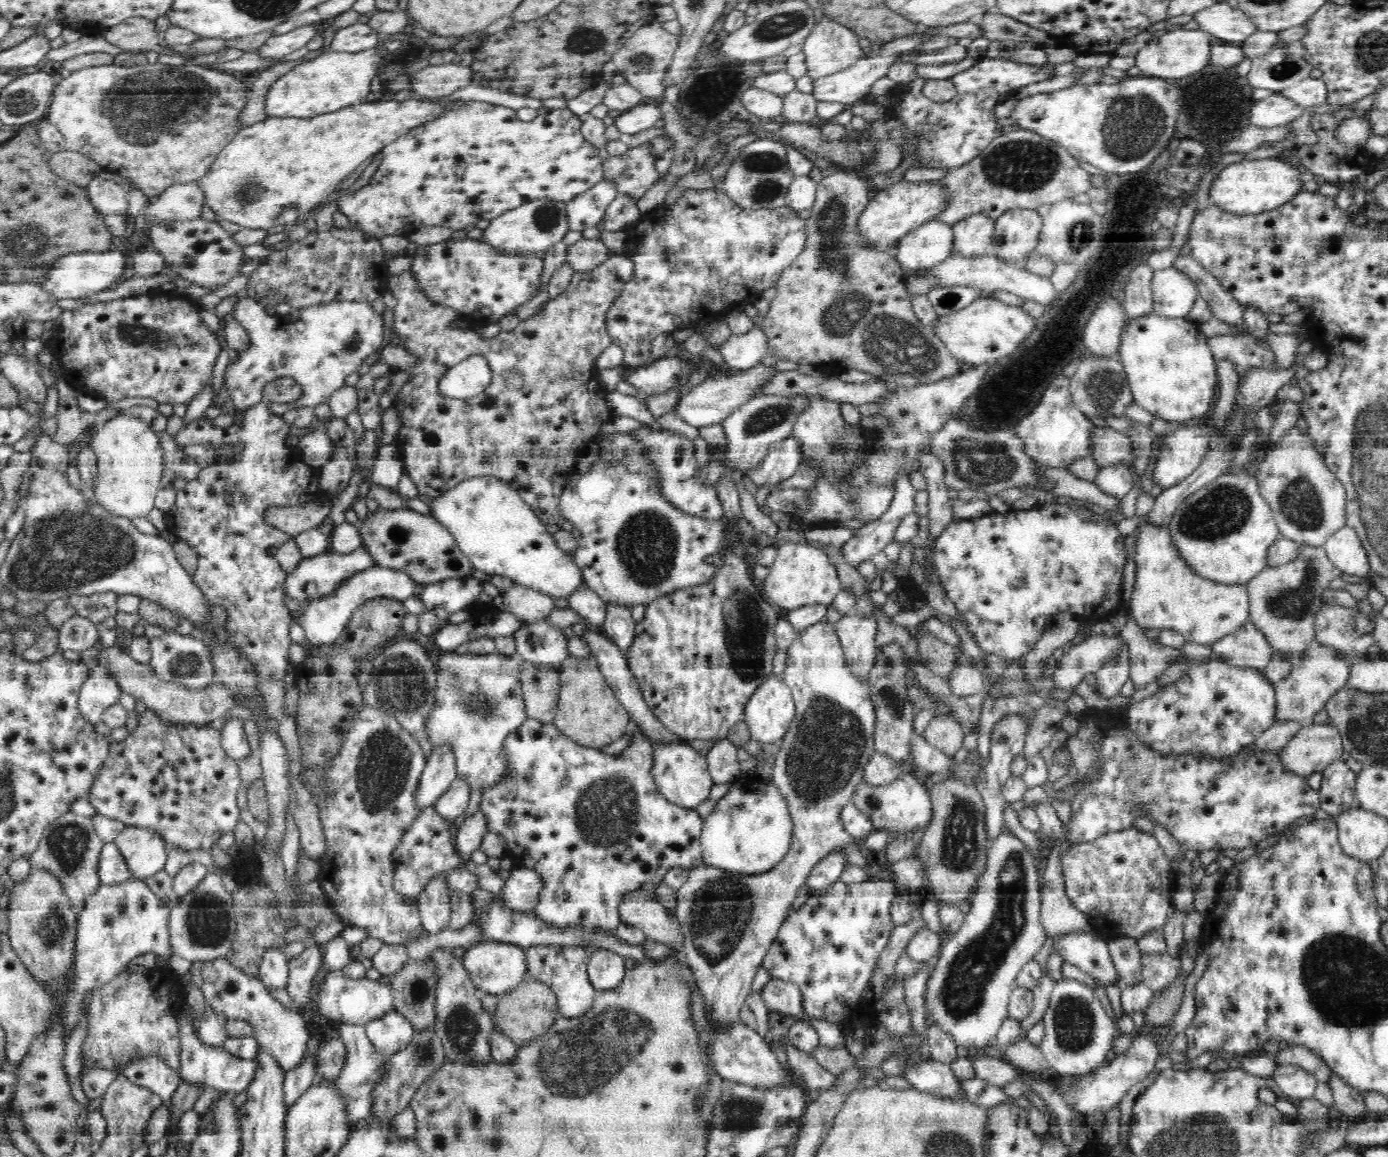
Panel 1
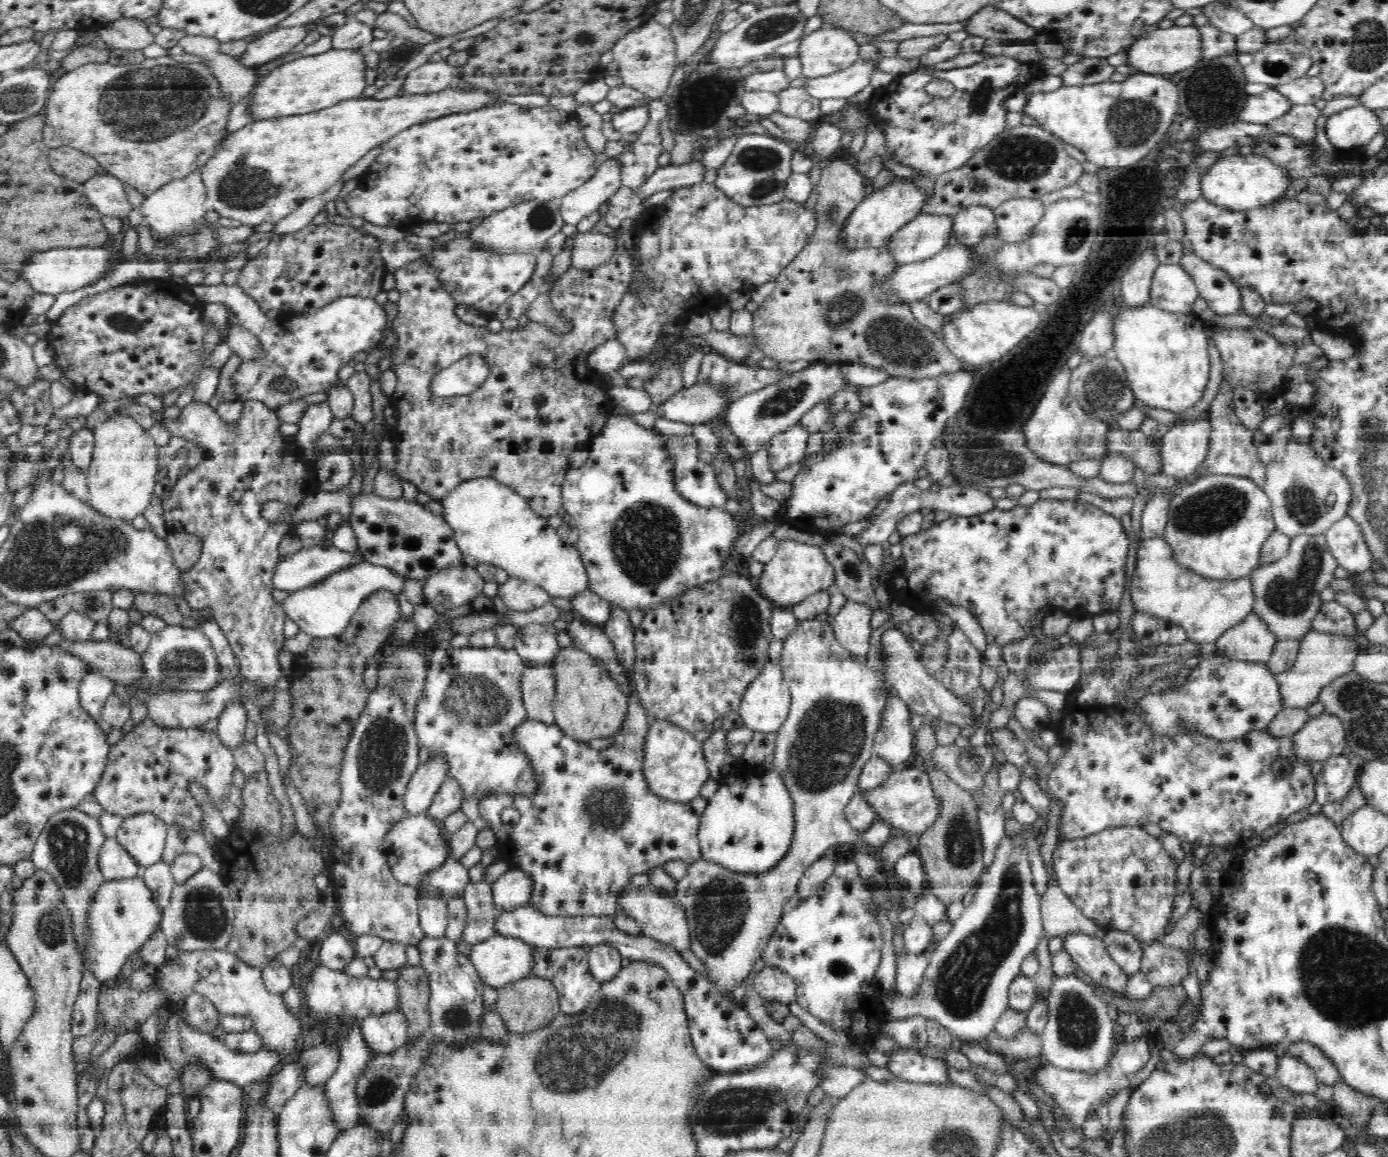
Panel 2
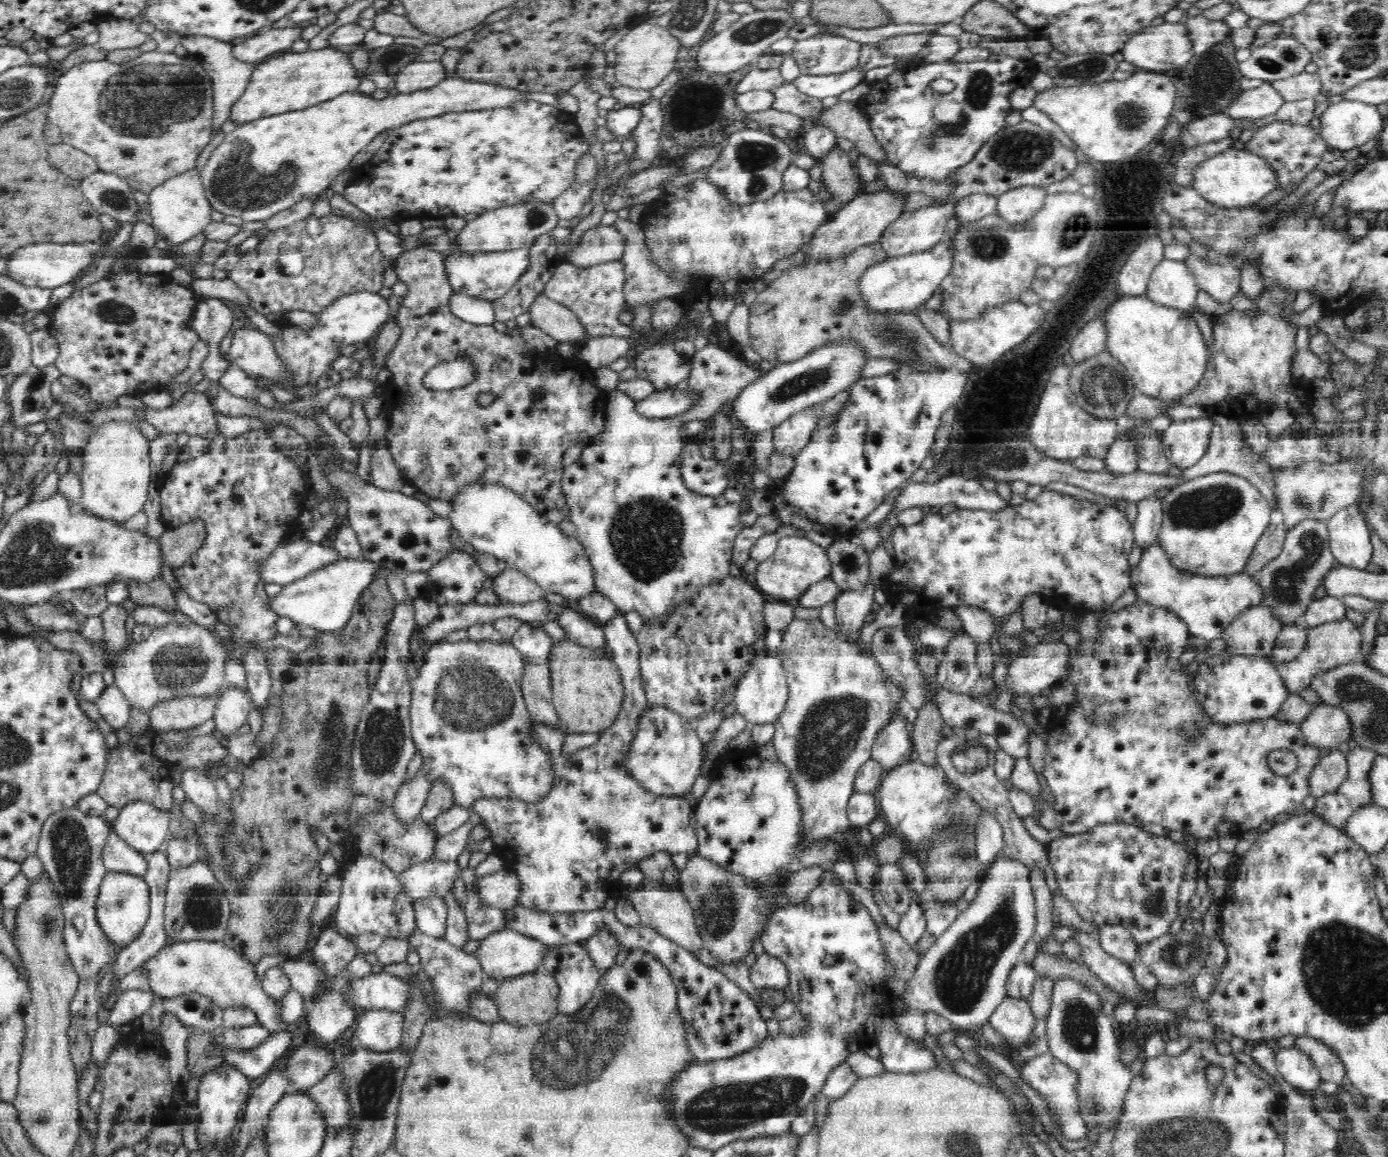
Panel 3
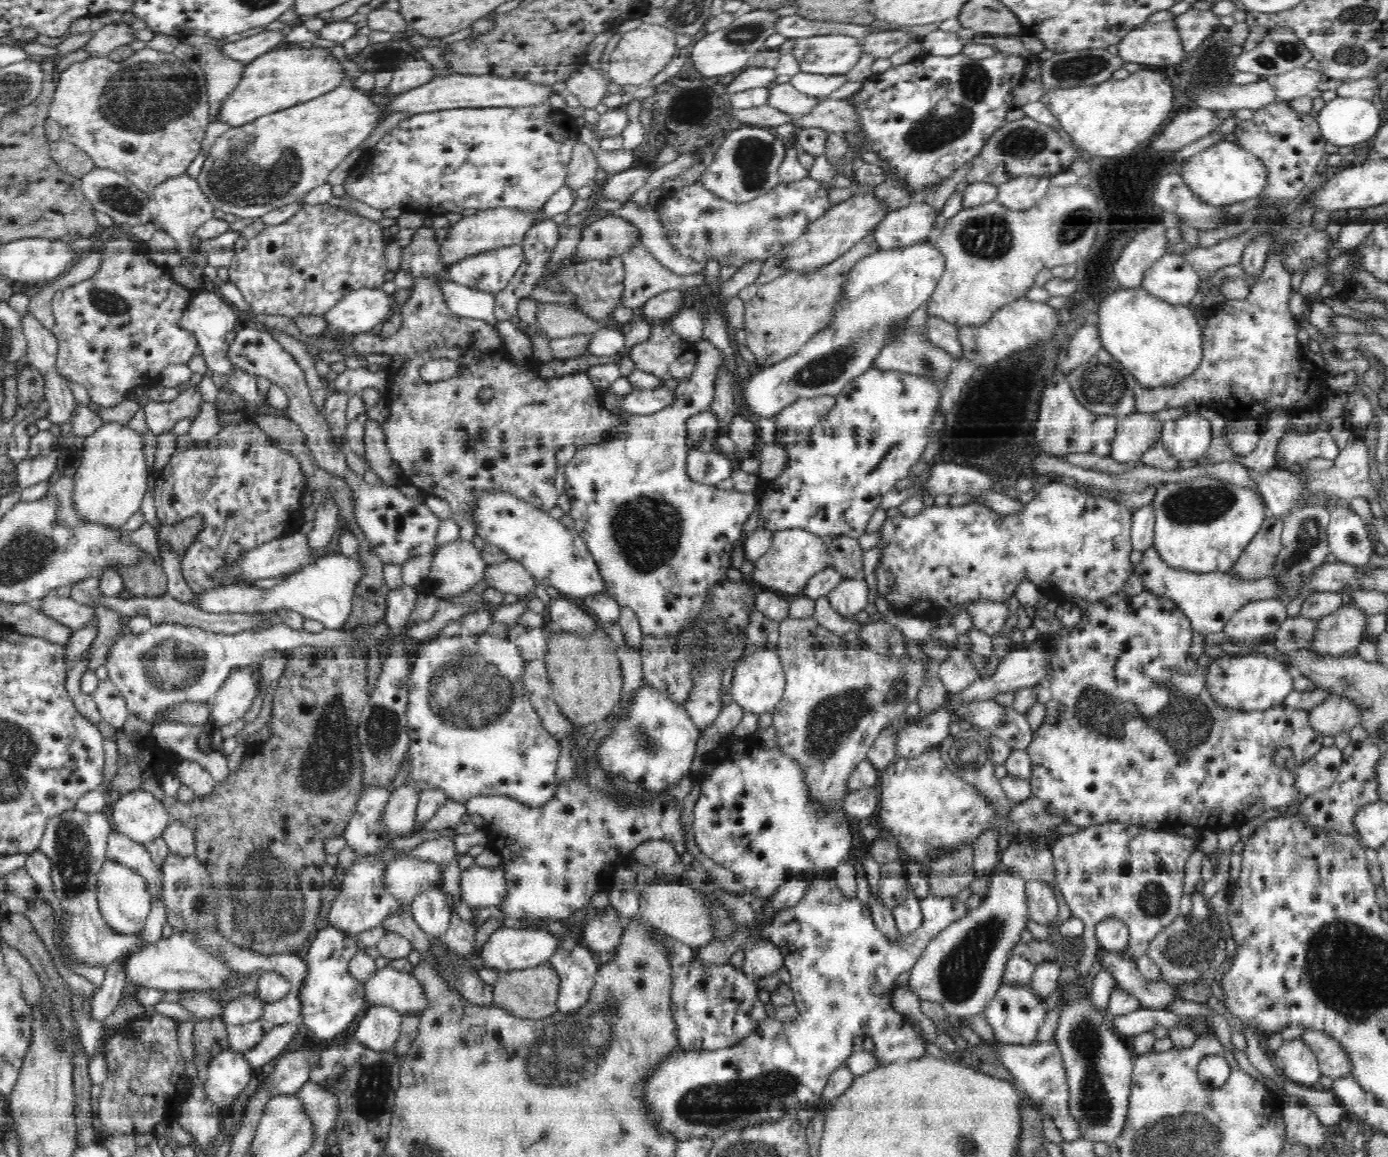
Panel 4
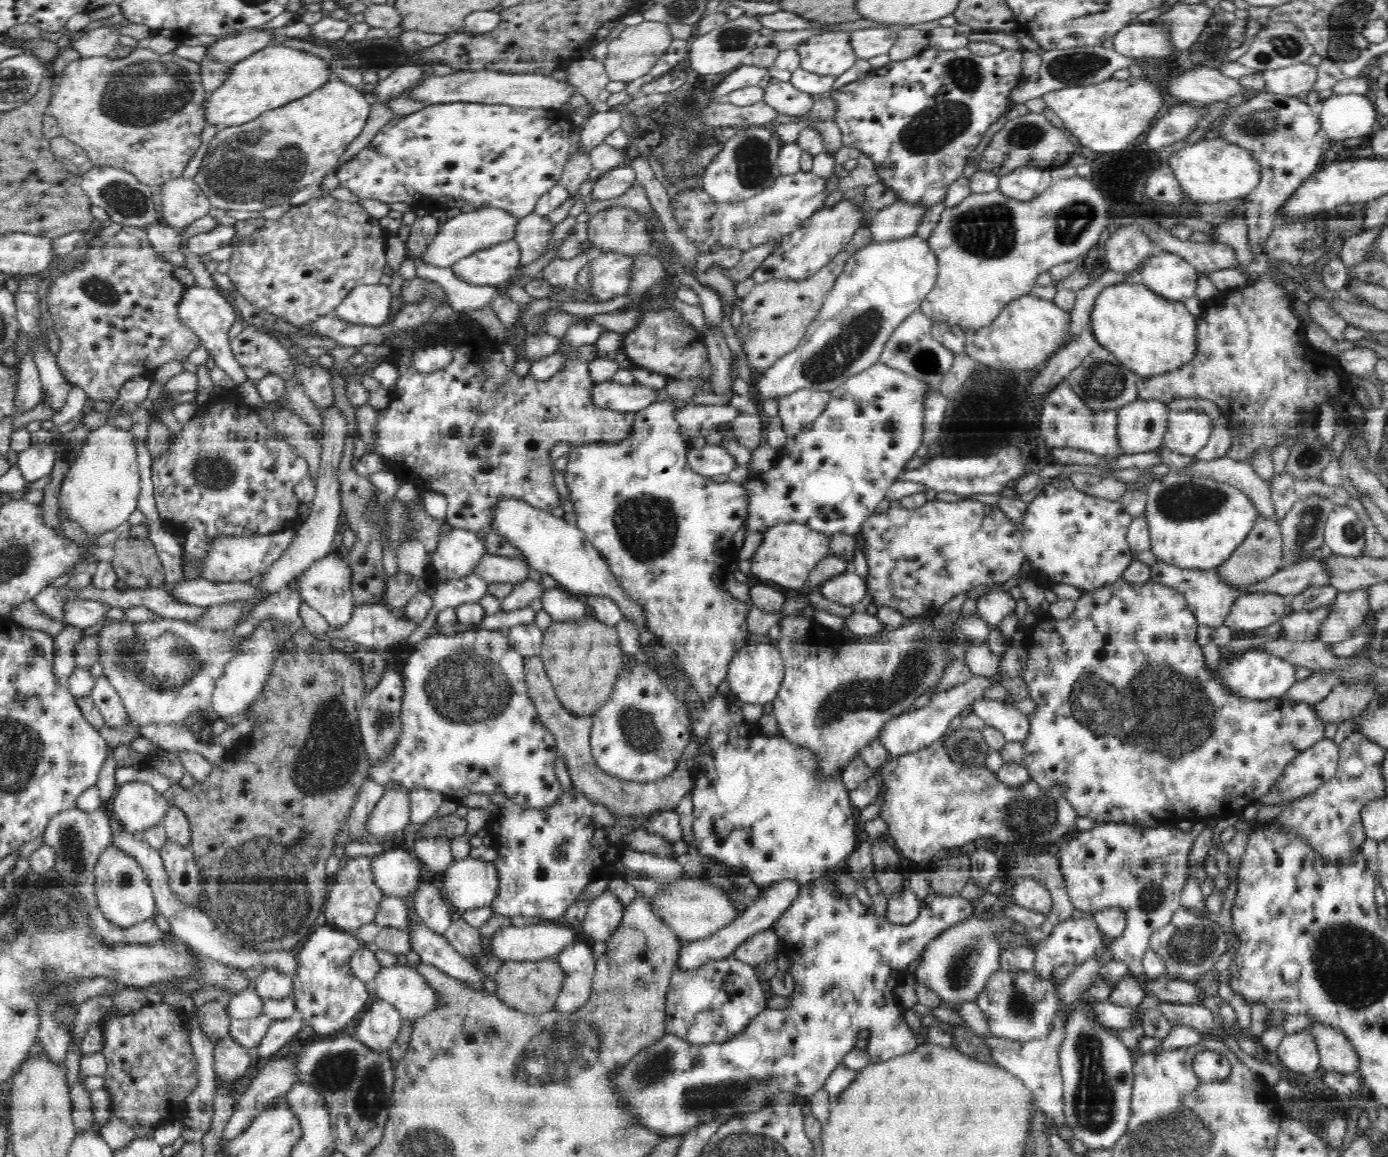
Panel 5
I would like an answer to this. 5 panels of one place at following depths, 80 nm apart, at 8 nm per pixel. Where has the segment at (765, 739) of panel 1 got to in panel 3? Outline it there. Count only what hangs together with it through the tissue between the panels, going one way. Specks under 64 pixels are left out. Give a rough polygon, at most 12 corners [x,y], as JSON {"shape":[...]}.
{"shape":[[778,656],[754,657],[733,702],[748,723],[775,723],[788,700]]}

